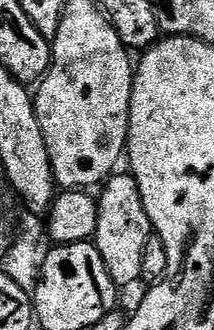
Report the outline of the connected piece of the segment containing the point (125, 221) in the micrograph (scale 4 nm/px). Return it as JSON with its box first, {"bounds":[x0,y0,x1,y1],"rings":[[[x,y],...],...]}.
{"bounds":[92,175,152,290],"rings":[[[111,175],[101,189],[102,196],[97,197],[98,225],[92,240],[98,245],[100,254],[108,266],[108,274],[114,279],[119,289],[126,290],[129,284],[142,280],[144,254],[152,235],[148,210],[144,206],[141,188],[133,175]]]}

